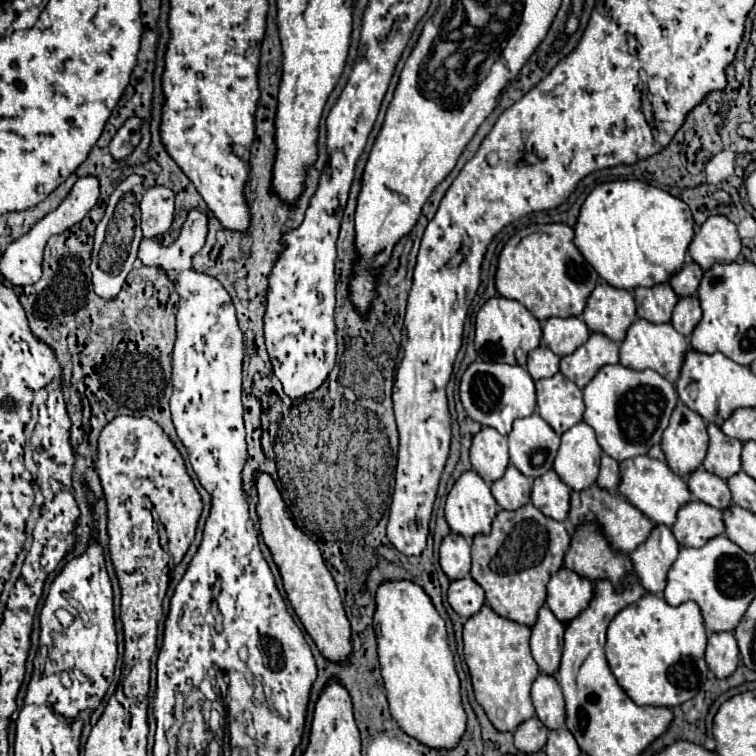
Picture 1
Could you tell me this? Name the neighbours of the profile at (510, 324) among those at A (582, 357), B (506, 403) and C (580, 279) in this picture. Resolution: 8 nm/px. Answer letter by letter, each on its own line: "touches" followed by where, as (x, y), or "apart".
A: apart
B: touches (502, 363)
C: touches (522, 306)

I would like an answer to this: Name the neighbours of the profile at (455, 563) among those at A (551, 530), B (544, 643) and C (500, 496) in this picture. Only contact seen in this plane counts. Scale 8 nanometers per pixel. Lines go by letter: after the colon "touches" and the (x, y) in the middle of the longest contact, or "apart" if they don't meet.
A: touches (471, 557)
B: apart
C: apart

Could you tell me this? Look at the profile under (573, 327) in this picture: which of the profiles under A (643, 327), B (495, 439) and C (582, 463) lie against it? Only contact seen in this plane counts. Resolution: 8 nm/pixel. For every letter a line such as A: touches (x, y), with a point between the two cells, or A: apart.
A: apart
B: apart
C: apart

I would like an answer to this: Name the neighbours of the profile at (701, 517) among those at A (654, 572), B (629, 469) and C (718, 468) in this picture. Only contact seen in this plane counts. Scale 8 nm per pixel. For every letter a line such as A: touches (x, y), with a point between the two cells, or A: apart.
A: touches (674, 537)
B: touches (678, 511)
C: apart

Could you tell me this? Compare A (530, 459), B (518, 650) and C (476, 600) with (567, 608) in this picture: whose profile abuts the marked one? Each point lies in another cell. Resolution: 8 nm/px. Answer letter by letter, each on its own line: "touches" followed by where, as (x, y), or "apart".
A: apart
B: apart
C: apart

